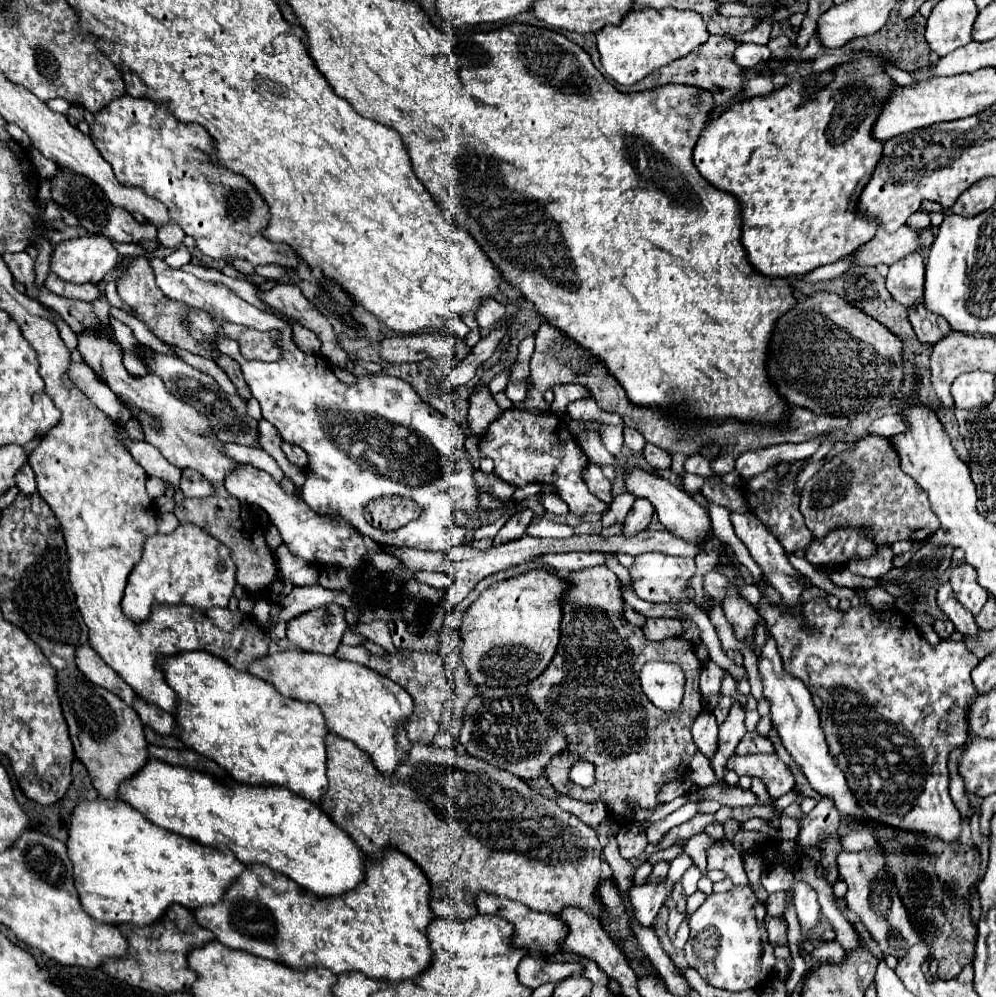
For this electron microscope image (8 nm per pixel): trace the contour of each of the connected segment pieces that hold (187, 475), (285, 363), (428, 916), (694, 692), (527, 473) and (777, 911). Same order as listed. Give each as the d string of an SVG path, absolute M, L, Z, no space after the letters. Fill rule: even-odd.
M183 469L181 491L185 497L205 497L207 495L207 479L193 469Z
M153 257L151 259L151 269L155 273L155 283L173 301L183 301L191 307L203 309L211 313L215 319L223 321L233 321L245 327L251 327L259 331L279 331L279 349L281 349L281 359L275 363L265 363L265 361L255 361L255 359L243 359L239 351L239 343L229 339L229 337L215 337L217 347L221 353L229 355L241 365L241 373L245 377L245 383L249 385L253 397L261 405L263 417L277 427L281 437L287 443L299 445L307 457L307 481L301 489L303 501L319 515L339 515L343 517L349 525L353 525L361 535L367 535L375 539L381 545L401 545L401 547L417 547L417 549L429 549L429 551L447 551L455 545L465 543L465 527L457 527L451 521L451 515L455 511L465 511L469 519L479 519L481 517L481 489L473 483L475 467L463 447L465 443L465 433L463 429L453 423L447 415L441 411L433 409L427 405L415 389L397 377L389 375L357 375L357 381L353 385L341 383L335 373L331 371L329 363L321 355L309 355L303 353L291 339L291 327L277 319L271 313L265 313L247 301L239 299L235 293L229 291L229 287L211 283L211 281L201 281L195 275L189 275L181 269L173 269L165 265L163 259ZM379 495L403 495L411 497L419 507L423 509L421 517L407 523L405 527L397 531L381 531L371 527L363 519L363 505L371 501L373 497Z
M399 849L383 851L381 859L365 859L365 879L355 887L355 891L347 891L345 895L337 897L313 895L311 891L299 887L289 877L277 871L259 863L249 863L245 865L245 869L259 881L255 895L251 897L245 891L245 881L237 877L237 881L217 903L201 905L193 911L195 921L201 927L207 927L217 937L217 941L231 949L241 949L295 969L325 967L335 975L345 971L361 971L367 977L385 981L411 979L425 971L431 961L431 949L427 943L427 925L433 919L433 913L429 909L431 887L423 871L419 871L419 867L415 867L415 863L407 859L407 855L399 853Z
M605 565L573 571L565 577L565 581L569 583L569 591L565 591L561 599L563 619L557 653L551 659L549 667L529 683L529 695L533 703L539 707L539 711L547 711L547 715L551 715L551 719L555 719L555 723L559 723L559 727L567 731L567 751L559 755L559 759L551 761L551 767L547 767L547 777L561 795L587 803L603 801L615 819L627 823L633 815L633 809L657 807L657 793L663 787L663 783L673 781L681 773L685 773L685 765L697 753L697 745L693 743L689 729L699 711L703 711L703 701L699 693L701 661L697 659L695 649L689 641L673 637L659 643L651 643L643 637L643 631L639 627L627 623L621 613L621 581ZM651 659L677 663L683 669L685 695L677 711L661 711L643 695L639 687L639 669L645 661ZM579 759L591 761L595 765L595 783L587 789L575 785L569 779L569 769Z
M515 407L503 411L481 435L479 453L493 459L495 475L515 487L523 487L529 481L553 485L557 489L557 495L569 505L571 513L579 517L585 513L603 513L607 509L601 499L589 493L587 485L581 479L581 473L589 463L587 455L575 443L567 431L567 425L561 423L553 413L531 415Z
M783 891L771 893L769 899L765 901L765 907L767 907L767 913L769 915L783 915L783 909L785 909L785 893Z

